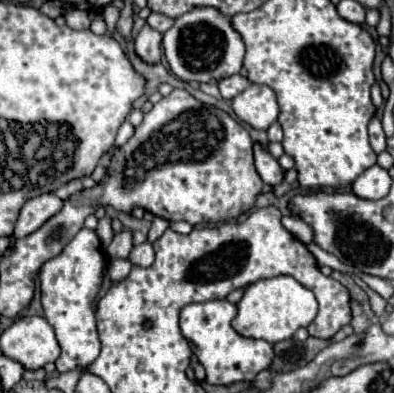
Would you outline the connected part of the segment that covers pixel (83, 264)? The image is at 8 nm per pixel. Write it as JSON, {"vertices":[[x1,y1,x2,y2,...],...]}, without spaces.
{"vertices":[[80,229,78,235,60,251,60,255,48,259,40,267,40,299,44,307,44,317,56,331,56,339,62,353,56,361,60,373,72,369,86,369,100,353,100,339,94,319,94,299,102,289,106,277,108,259,102,251,102,243,96,231]]}

